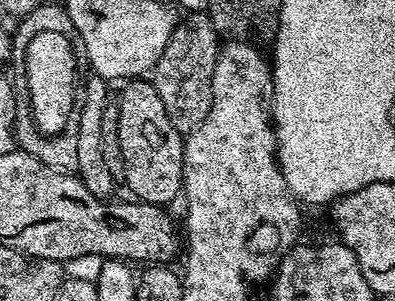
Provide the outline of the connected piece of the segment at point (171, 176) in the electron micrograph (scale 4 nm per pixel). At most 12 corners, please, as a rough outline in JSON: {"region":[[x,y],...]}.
{"region":[[149,80],[121,90],[119,144],[134,199],[164,207],[185,138]]}

